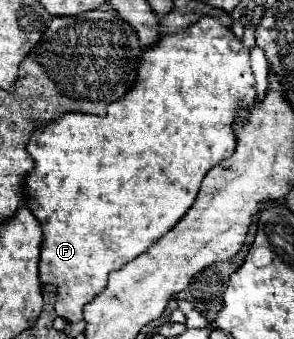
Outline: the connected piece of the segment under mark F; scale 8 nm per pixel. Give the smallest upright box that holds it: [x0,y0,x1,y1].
[23,16,255,322]

